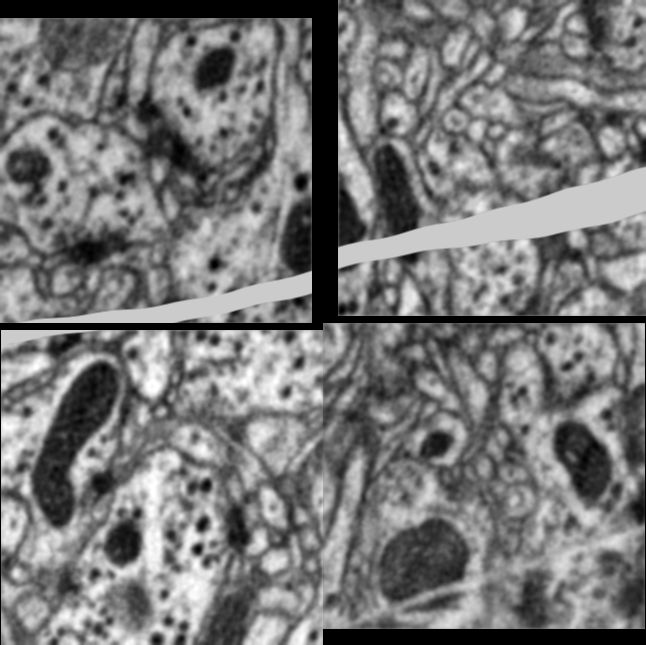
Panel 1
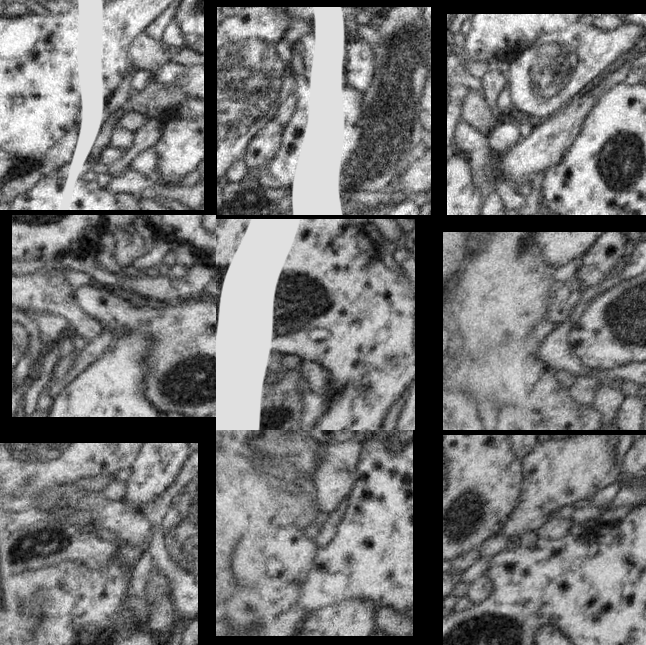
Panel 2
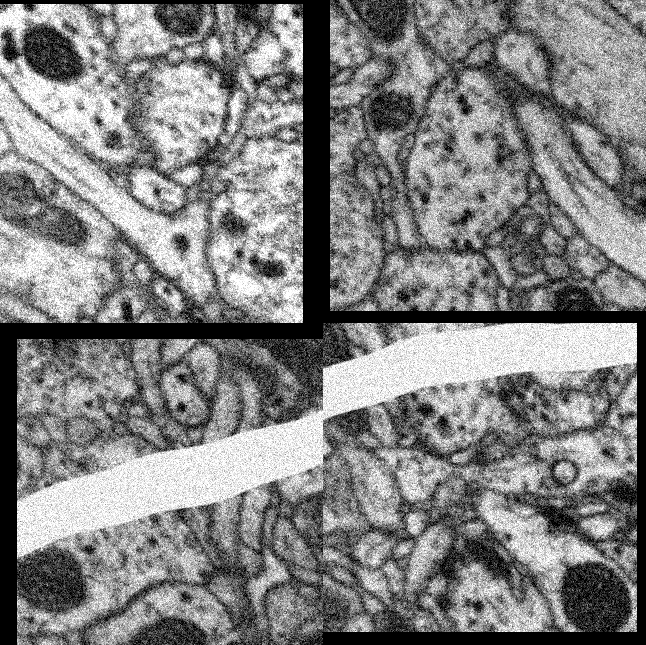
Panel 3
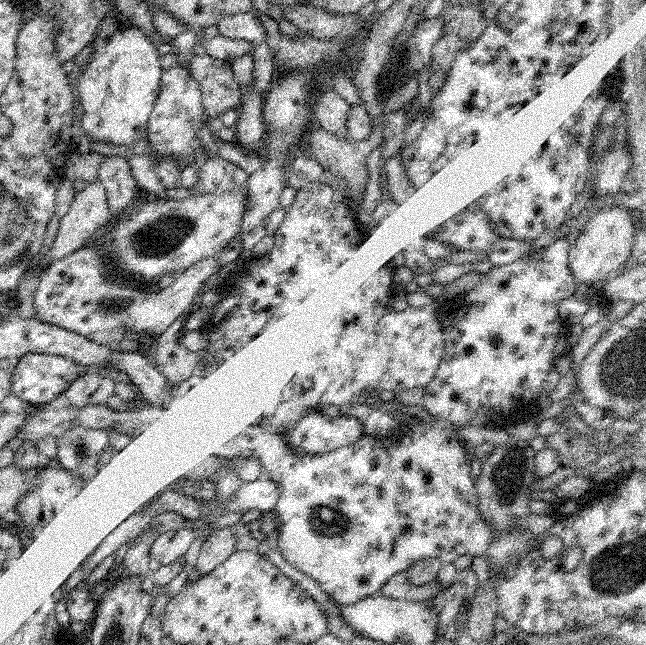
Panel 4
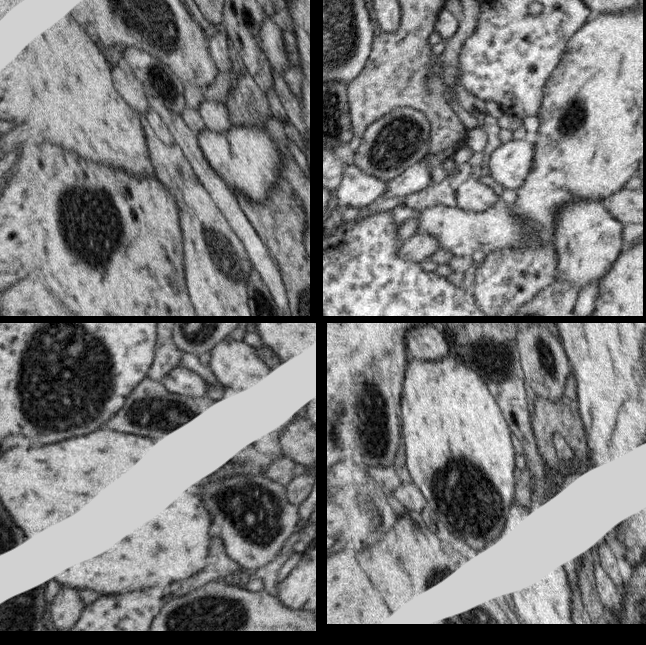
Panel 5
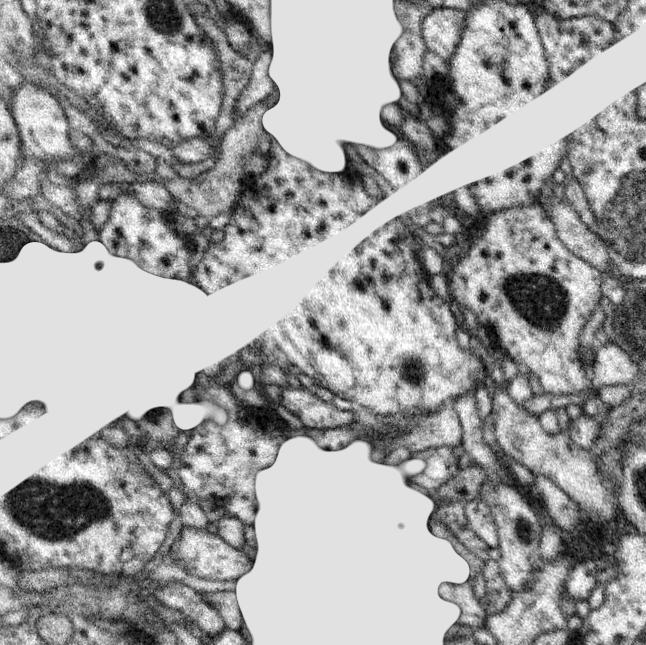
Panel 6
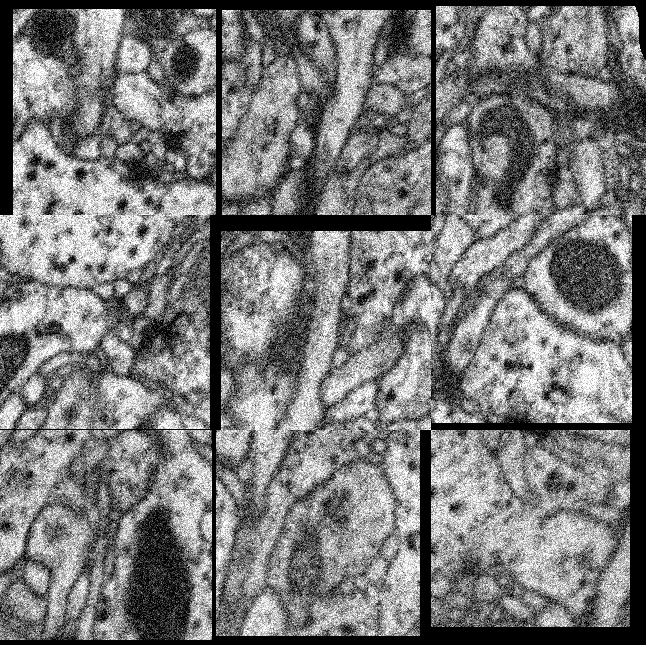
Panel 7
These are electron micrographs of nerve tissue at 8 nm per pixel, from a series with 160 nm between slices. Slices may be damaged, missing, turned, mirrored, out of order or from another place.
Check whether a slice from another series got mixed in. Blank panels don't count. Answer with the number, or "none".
5

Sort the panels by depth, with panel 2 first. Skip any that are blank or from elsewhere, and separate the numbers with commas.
2, 4, 6, 1, 7, 3

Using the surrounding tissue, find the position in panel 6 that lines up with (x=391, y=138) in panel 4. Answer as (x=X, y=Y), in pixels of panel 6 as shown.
(x=225, y=75)

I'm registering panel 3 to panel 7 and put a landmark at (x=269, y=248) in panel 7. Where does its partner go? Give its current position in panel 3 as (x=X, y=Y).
(x=371, y=300)

